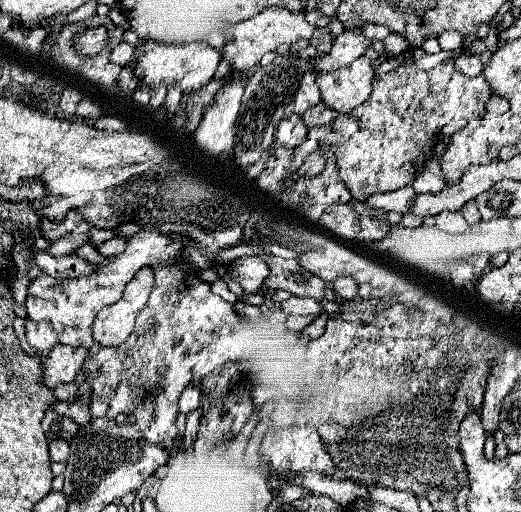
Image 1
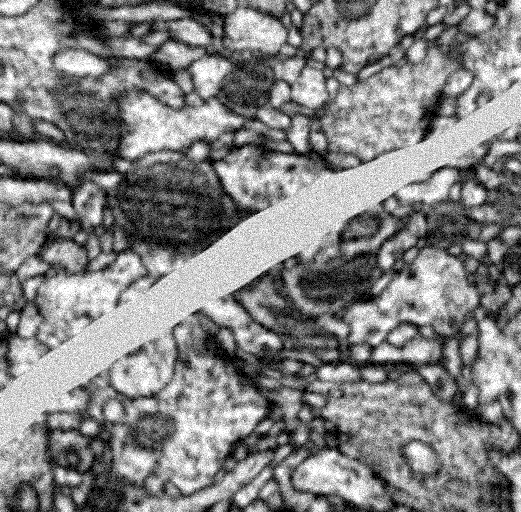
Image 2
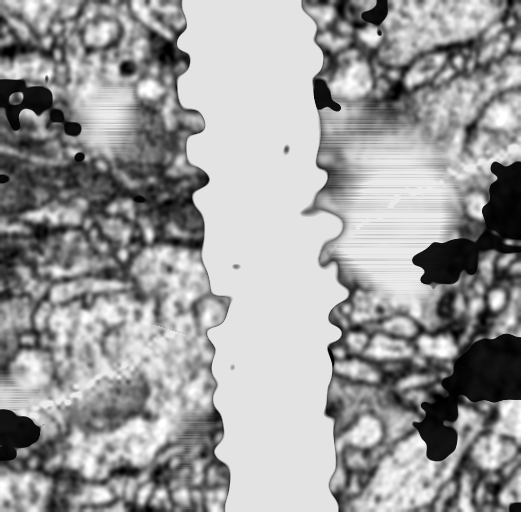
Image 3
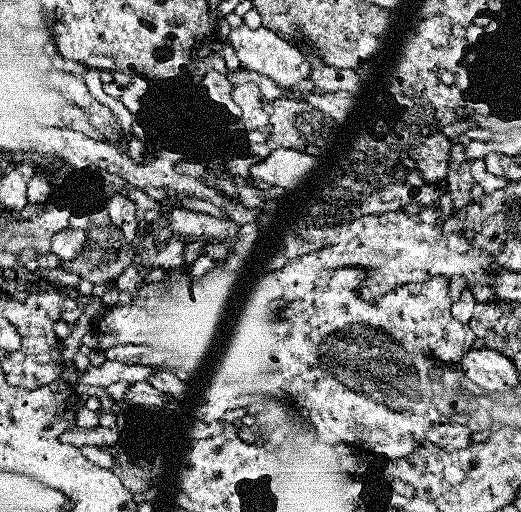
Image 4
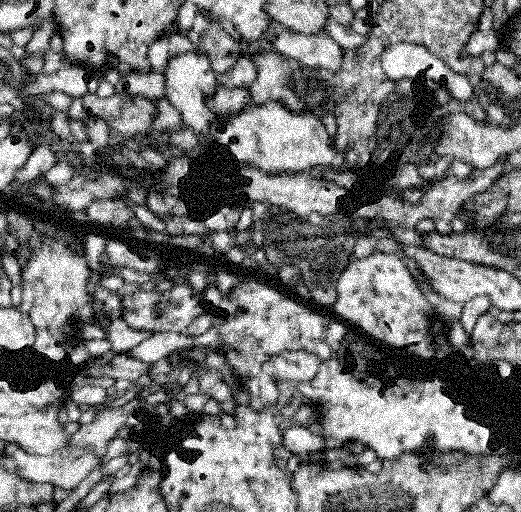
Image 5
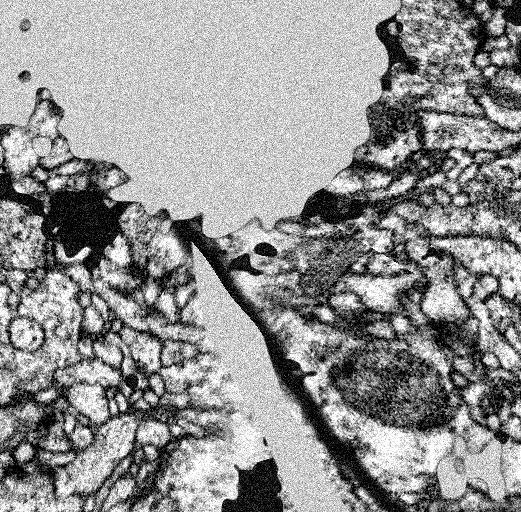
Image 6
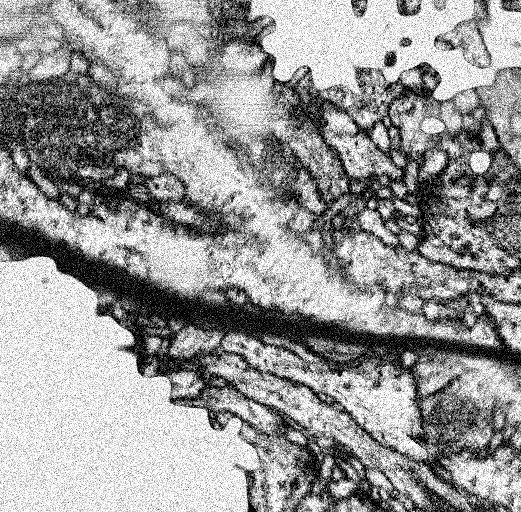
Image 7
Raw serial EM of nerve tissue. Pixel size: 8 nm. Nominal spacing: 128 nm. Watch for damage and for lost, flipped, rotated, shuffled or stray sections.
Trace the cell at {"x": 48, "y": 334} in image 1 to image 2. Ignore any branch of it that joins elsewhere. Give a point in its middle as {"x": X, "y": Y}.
{"x": 30, "y": 318}

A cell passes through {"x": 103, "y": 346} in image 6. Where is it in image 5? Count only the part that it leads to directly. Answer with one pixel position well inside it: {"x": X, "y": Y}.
{"x": 125, "y": 341}

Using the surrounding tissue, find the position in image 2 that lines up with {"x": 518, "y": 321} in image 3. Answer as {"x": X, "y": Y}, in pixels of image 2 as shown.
{"x": 516, "y": 311}

